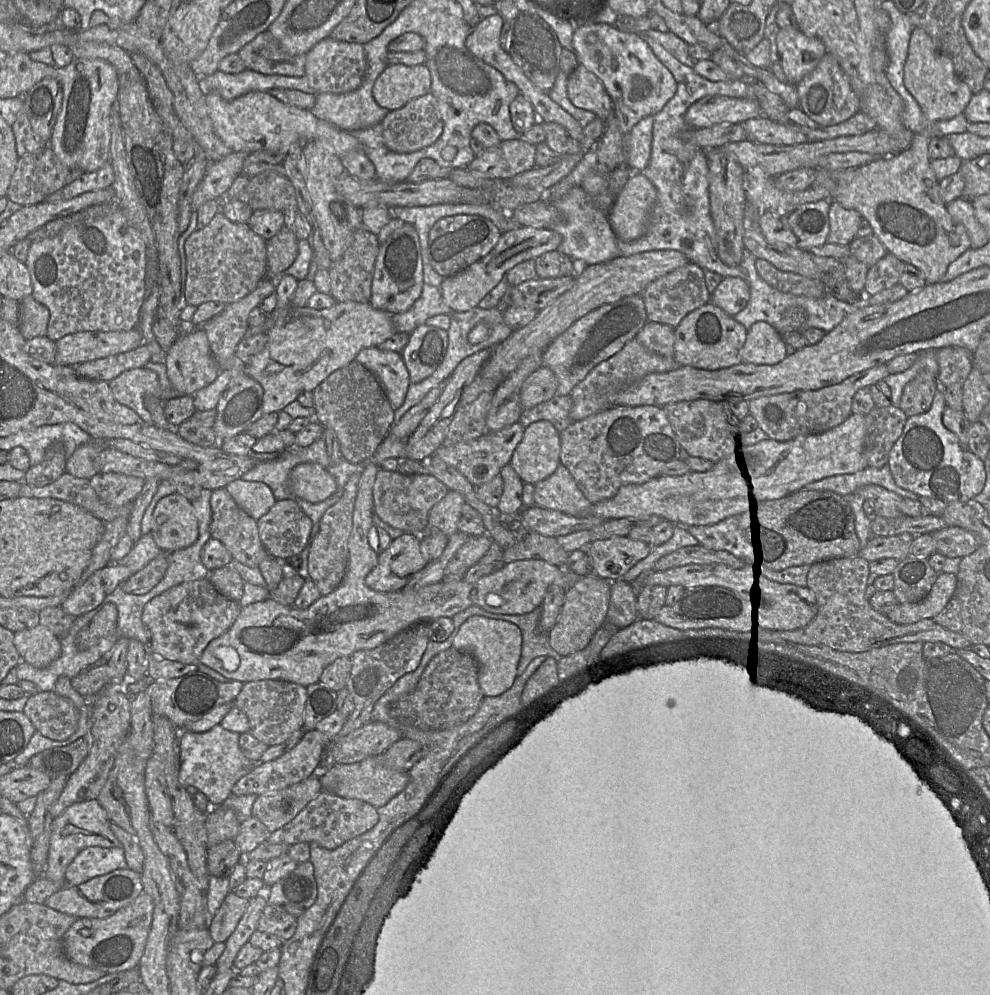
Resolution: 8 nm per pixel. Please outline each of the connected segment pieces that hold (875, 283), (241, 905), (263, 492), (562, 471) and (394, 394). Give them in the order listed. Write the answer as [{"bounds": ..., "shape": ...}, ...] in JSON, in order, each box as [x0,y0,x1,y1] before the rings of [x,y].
[{"bounds":[864,253,906,297],"shape":[[[887,253],[875,265],[869,268],[864,295],[871,297],[899,284],[904,265],[906,263],[899,260],[896,256]]]},{"bounds":[208,891,249,943],"shape":[[[230,891],[220,908],[212,917],[208,931],[214,943],[225,943],[244,915],[249,900],[238,897]]]},{"bounds":[224,479,277,521],"shape":[[[237,479],[230,482],[224,489],[234,502],[256,521],[277,501],[271,489],[261,482]]]},{"bounds":[534,464,592,517],"shape":[[[562,464],[551,476],[534,485],[534,504],[574,517],[588,515],[592,506]]]},{"bounds":[355,347,411,410],"shape":[[[376,347],[363,348],[357,353],[355,360],[375,375],[392,409],[397,410],[403,404],[411,383],[401,354]]]}]

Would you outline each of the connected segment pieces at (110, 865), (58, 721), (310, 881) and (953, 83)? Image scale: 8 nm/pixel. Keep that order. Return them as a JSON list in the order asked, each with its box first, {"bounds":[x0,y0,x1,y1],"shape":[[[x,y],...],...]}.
[{"bounds":[64,847,128,886],"shape":[[[89,847],[82,850],[68,865],[64,874],[65,886],[77,886],[126,868],[128,867],[121,847]]]},{"bounds":[23,691,79,740],"shape":[[[55,691],[30,695],[23,713],[30,719],[36,731],[52,740],[66,740],[78,727],[79,710],[70,699]]]},{"bounds":[265,863,317,918],"shape":[[[312,863],[297,864],[291,873],[265,889],[265,894],[267,904],[282,907],[297,918],[317,897]]]},{"bounds":[904,27,973,122],"shape":[[[914,27],[904,65],[904,84],[918,102],[928,122],[949,120],[964,112],[973,93],[955,72],[950,57],[943,54],[922,28]]]}]

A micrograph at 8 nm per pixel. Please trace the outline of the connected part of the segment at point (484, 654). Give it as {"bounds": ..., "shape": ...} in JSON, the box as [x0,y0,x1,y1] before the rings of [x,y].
{"bounds":[452,616,522,697],"shape":[[[471,616],[461,624],[453,639],[452,647],[470,653],[477,661],[478,682],[485,697],[504,693],[517,677],[516,669],[521,655],[522,635],[515,624],[484,616]]]}

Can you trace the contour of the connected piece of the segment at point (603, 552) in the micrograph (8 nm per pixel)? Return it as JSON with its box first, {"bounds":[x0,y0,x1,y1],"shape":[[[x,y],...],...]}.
{"bounds":[586,536,651,581],"shape":[[[614,536],[593,541],[586,549],[592,571],[599,577],[616,581],[651,553],[648,543],[629,536]]]}

